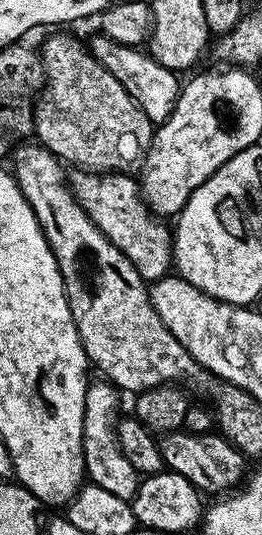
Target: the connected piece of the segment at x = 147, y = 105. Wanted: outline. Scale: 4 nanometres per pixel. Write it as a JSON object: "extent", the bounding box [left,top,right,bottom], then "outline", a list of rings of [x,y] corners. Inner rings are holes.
{"extent":[88,35,180,123],"outline":[[[99,35],[88,41],[88,48],[92,56],[104,68],[112,71],[112,75],[116,75],[116,79],[120,79],[120,87],[124,87],[124,91],[128,91],[128,95],[132,95],[132,99],[140,107],[140,111],[144,111],[144,115],[148,115],[150,121],[161,123],[168,119],[168,115],[172,115],[180,92],[179,74],[175,70],[156,63],[149,52],[142,50],[141,53],[138,47],[122,45],[114,38],[105,35]]]}

